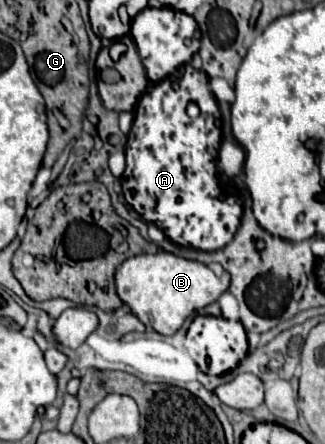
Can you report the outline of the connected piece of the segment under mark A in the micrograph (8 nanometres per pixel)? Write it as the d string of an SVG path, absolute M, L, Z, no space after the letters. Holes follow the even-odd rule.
M190 64L182 68L182 78L178 82L178 90L172 88L170 78L158 82L150 92L146 92L136 110L132 130L128 134L126 144L126 170L120 178L122 194L126 204L130 204L140 218L156 224L166 238L174 244L188 246L194 250L212 252L224 248L238 230L242 218L242 200L236 194L226 194L218 182L218 148L220 148L220 110L214 102L214 96L208 88L208 76L202 70L194 70ZM188 102L196 102L200 108L198 118L188 118L186 106Z

